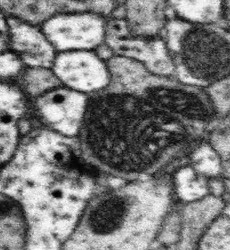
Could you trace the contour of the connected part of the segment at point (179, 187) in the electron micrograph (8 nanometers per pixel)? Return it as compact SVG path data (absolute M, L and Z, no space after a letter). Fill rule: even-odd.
M192 166L177 167L171 180L176 199L182 202L198 201L210 194L208 178L198 174Z

